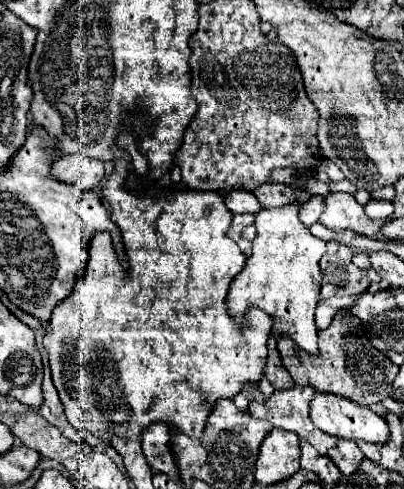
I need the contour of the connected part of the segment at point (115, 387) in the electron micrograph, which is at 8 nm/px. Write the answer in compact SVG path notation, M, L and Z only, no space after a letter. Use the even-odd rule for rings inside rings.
M122 155L120 159L114 161L114 171L106 177L106 183L102 187L102 197L106 201L106 205L110 205L110 217L114 217L114 223L120 227L122 231L122 243L124 249L122 253L128 259L128 267L124 267L120 263L120 259L116 257L116 249L112 243L112 237L108 231L100 231L94 233L92 241L90 241L90 257L86 263L86 269L80 277L80 281L76 283L74 291L62 301L58 303L58 307L54 307L52 317L46 325L46 333L44 333L44 349L50 357L50 369L52 369L52 381L58 389L58 395L62 399L66 417L70 419L70 423L76 429L84 429L84 431L92 431L94 435L104 435L104 433L122 433L124 437L136 437L140 435L150 423L154 421L162 421L168 423L180 431L184 431L186 435L200 439L202 429L206 425L206 415L210 413L210 409L214 407L214 401L218 401L220 397L228 397L232 399L246 381L260 381L260 375L264 373L264 363L266 363L267 339L272 329L272 321L270 315L260 311L257 307L249 308L244 313L244 327L234 319L234 315L230 315L228 305L226 305L226 293L230 287L230 281L242 271L244 267L244 255L238 249L238 245L226 237L230 223L232 223L232 213L228 211L228 207L224 205L224 197L220 191L192 191L192 189L172 189L170 193L158 195L158 197L144 197L138 193L132 193L126 187L126 179L130 173L130 155Z

